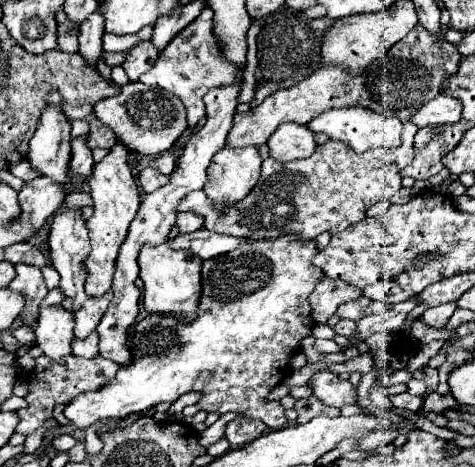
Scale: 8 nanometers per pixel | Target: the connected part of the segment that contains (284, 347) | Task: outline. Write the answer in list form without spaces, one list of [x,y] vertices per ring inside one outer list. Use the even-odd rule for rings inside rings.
[[[275,237],[275,239],[247,239],[247,241],[241,241],[241,245],[235,249],[235,251],[229,251],[221,257],[213,257],[213,259],[207,259],[203,261],[203,295],[201,295],[201,305],[199,305],[199,317],[193,321],[193,323],[181,323],[173,317],[161,317],[161,315],[153,315],[149,313],[143,321],[139,321],[133,331],[131,331],[131,339],[129,339],[129,347],[131,347],[131,353],[133,353],[133,363],[127,365],[127,367],[121,367],[115,375],[115,379],[107,385],[103,385],[101,389],[97,391],[89,391],[89,393],[81,393],[81,397],[73,399],[63,415],[69,419],[69,423],[77,429],[77,431],[85,431],[87,427],[91,427],[93,423],[101,421],[101,419],[123,419],[131,413],[139,413],[139,411],[145,411],[145,409],[151,409],[163,401],[175,401],[177,397],[181,397],[183,393],[189,393],[189,391],[201,391],[205,393],[201,397],[201,401],[197,403],[199,409],[207,411],[207,413],[243,413],[247,417],[253,417],[253,419],[259,419],[263,421],[269,429],[281,429],[285,427],[287,423],[287,417],[285,417],[285,409],[279,401],[267,401],[267,395],[269,391],[279,385],[289,373],[289,359],[293,353],[299,351],[299,343],[303,337],[311,335],[311,329],[313,329],[313,319],[311,319],[311,305],[309,305],[309,293],[313,289],[313,285],[323,277],[323,271],[319,267],[313,265],[313,257],[317,255],[317,243],[315,241],[301,241],[297,237]]]

